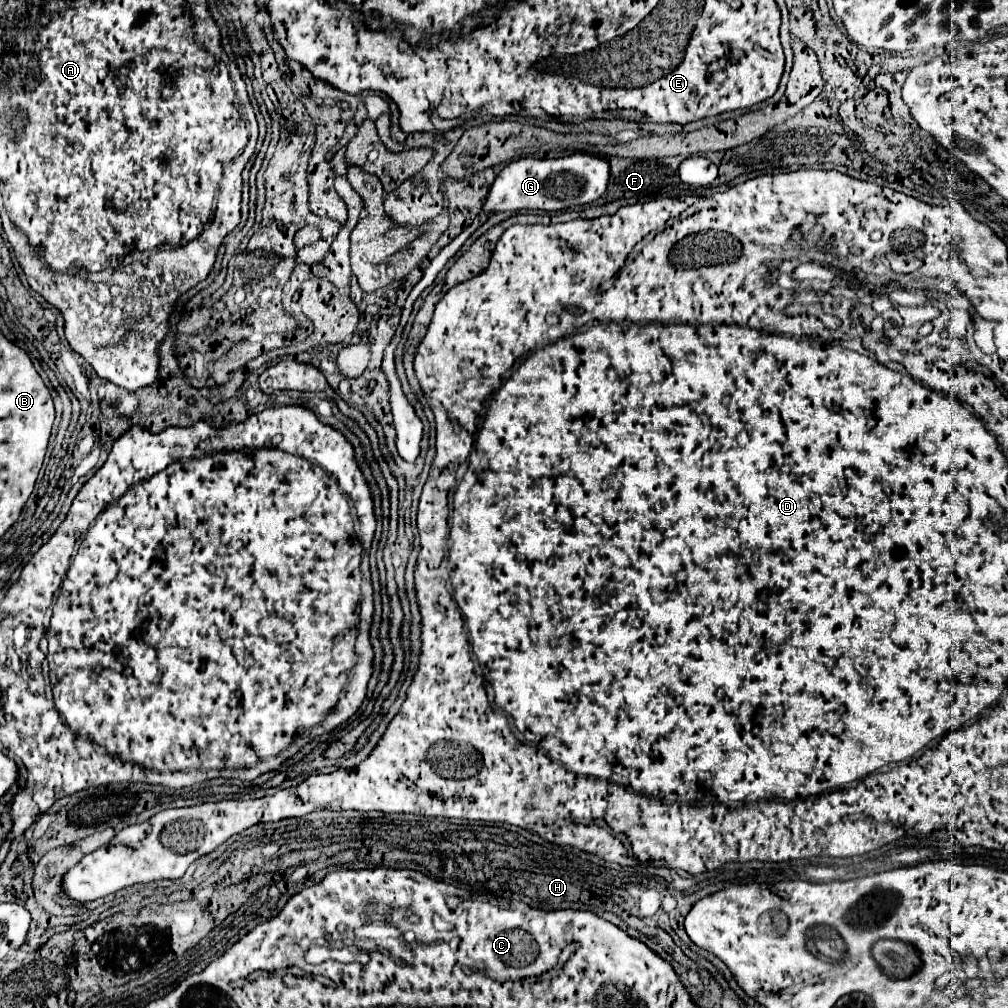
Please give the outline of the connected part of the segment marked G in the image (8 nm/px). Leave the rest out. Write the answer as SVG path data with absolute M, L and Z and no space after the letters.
M574 153L554 159L534 159L522 157L508 163L496 177L482 213L498 211L524 211L524 209L544 209L544 211L566 211L578 205L592 203L606 193L610 179L610 163L602 157L588 153Z

